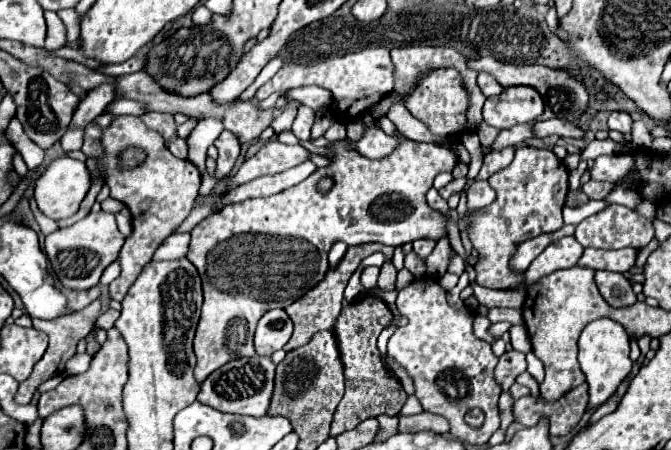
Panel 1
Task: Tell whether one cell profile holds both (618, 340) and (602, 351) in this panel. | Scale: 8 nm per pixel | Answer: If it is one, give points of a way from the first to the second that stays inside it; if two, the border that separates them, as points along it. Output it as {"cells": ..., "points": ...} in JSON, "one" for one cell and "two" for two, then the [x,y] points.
{"cells":"one","points":[[611,349]]}

